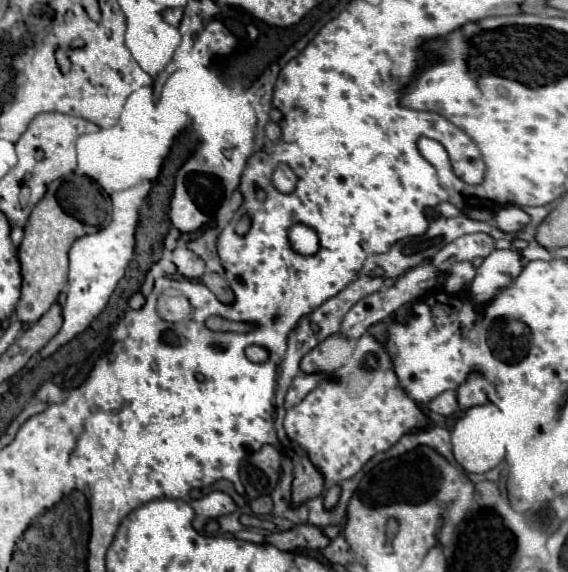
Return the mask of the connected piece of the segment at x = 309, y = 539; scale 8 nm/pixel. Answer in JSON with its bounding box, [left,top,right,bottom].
[265,525,329,551]

